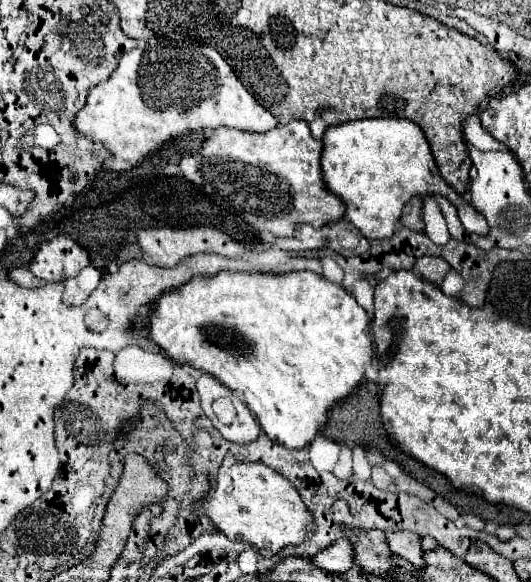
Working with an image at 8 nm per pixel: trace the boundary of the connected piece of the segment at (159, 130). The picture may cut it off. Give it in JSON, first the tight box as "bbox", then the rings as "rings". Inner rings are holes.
{"bbox":[74,40,276,172],"rings":[[[150,40],[144,50],[136,48],[126,52],[112,76],[90,90],[86,106],[76,114],[74,126],[82,136],[92,138],[94,142],[102,142],[112,152],[112,158],[104,162],[104,168],[122,172],[134,168],[134,162],[138,166],[144,158],[156,154],[162,144],[172,142],[188,132],[216,130],[222,126],[246,132],[268,132],[276,128],[276,118],[272,112],[266,112],[266,108],[258,104],[258,100],[244,88],[240,80],[236,80],[230,64],[212,46],[200,44],[198,40]],[[140,68],[142,92],[138,86]]]}

